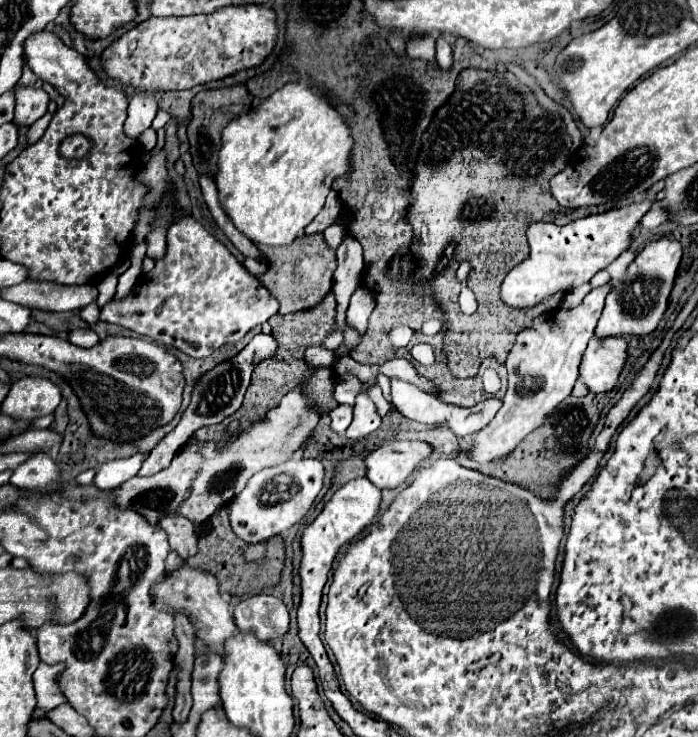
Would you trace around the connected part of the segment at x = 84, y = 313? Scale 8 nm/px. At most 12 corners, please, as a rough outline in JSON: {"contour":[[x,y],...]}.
{"contour":[[97,301],[80,310],[80,317],[93,328],[99,320]]}

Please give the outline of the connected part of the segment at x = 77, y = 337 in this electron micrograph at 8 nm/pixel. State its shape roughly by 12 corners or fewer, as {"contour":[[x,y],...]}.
{"contour":[[74,329],[68,339],[80,347],[98,343],[98,335],[92,329]]}

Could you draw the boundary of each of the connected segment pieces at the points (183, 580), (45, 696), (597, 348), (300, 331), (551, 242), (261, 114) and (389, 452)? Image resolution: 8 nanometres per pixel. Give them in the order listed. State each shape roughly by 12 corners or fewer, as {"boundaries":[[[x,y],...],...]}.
{"boundaries":[[[188,565],[152,589],[164,611],[188,611],[196,635],[224,657],[236,633],[210,573]],[[40,665],[33,674],[34,718],[67,702],[56,675],[60,665]],[[622,337],[590,339],[580,379],[610,391],[626,361]],[[332,291],[308,311],[276,313],[276,355],[252,373],[252,421],[302,387],[318,413],[338,405],[332,367],[304,353],[336,323]],[[652,201],[530,223],[500,301],[528,309],[588,283]],[[288,83],[222,131],[218,199],[250,241],[304,235],[352,135]],[[388,441],[366,457],[366,477],[396,489],[432,451]]]}

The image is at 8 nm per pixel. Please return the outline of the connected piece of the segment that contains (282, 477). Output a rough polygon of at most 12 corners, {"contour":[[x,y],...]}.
{"contour":[[320,459],[256,473],[230,505],[258,543],[300,523],[322,489]]}

